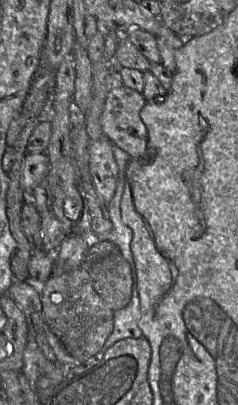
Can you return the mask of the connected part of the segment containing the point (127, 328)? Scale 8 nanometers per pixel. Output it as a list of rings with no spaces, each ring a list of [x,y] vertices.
[[[135,269],[133,280],[134,282],[131,301],[123,309],[113,312],[114,319],[113,330],[108,339],[106,340],[102,349],[96,355],[92,356],[85,362],[82,362],[82,366],[66,369],[66,377],[72,374],[83,373],[86,370],[86,368],[94,366],[95,364],[100,362],[105,352],[117,341],[126,338],[143,337],[143,333],[138,325],[139,319],[141,317],[141,308],[140,308],[140,297],[136,285]]]

